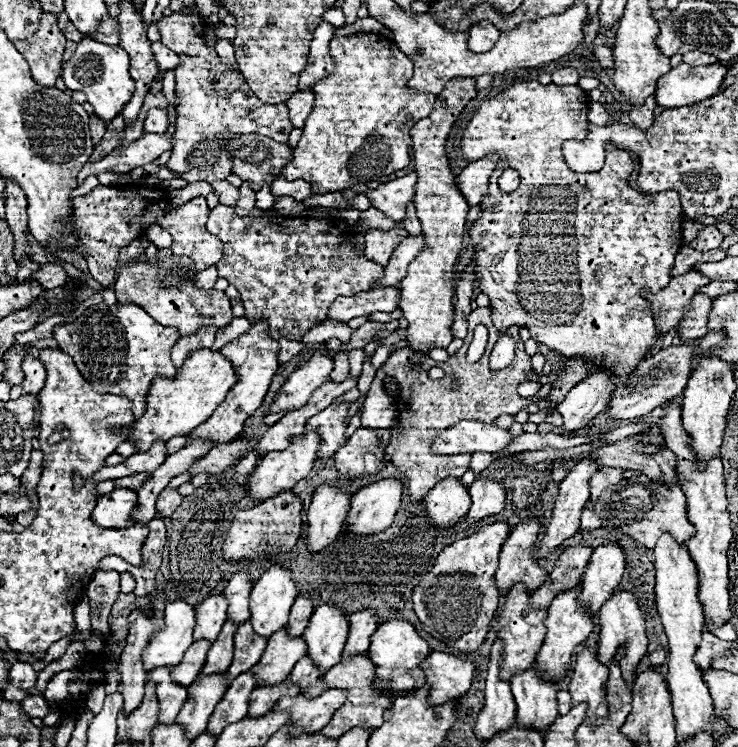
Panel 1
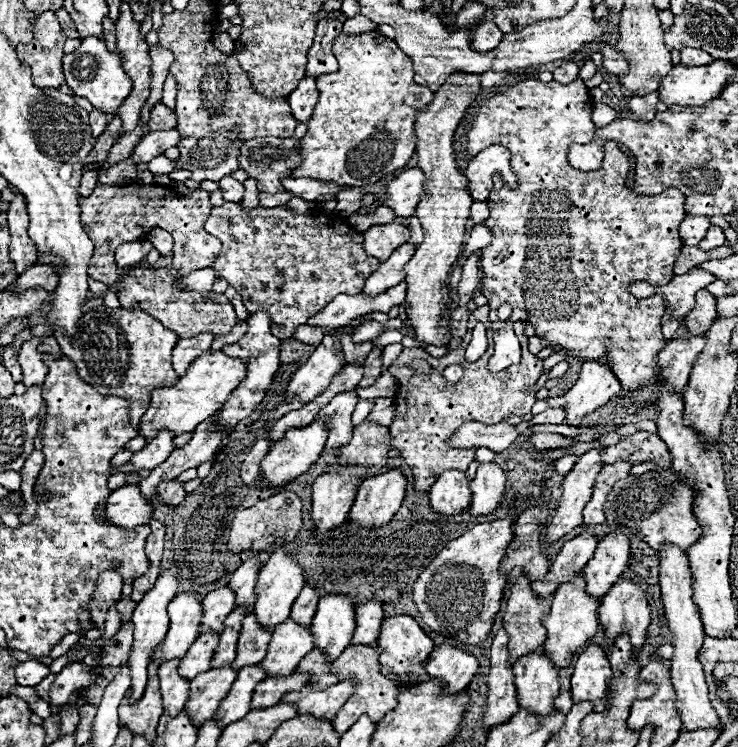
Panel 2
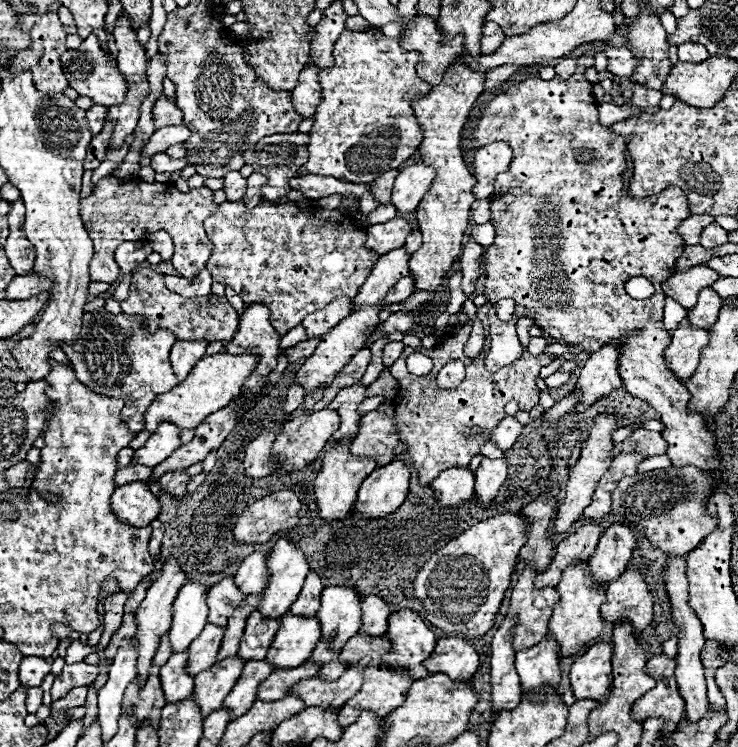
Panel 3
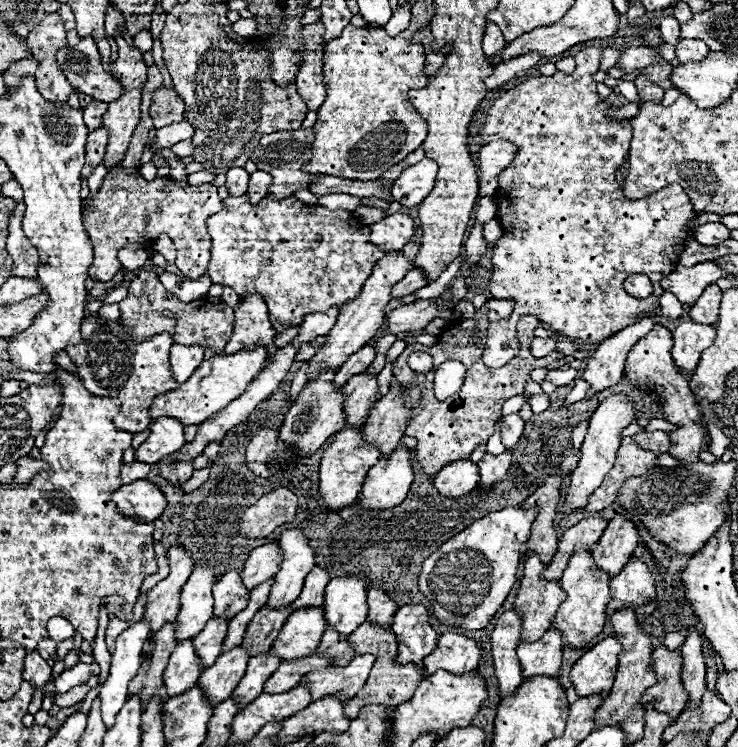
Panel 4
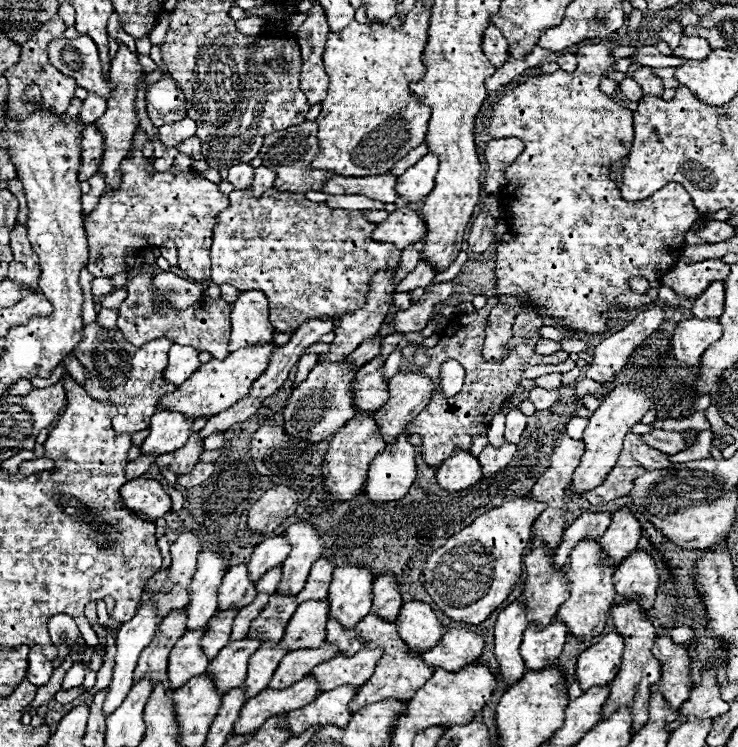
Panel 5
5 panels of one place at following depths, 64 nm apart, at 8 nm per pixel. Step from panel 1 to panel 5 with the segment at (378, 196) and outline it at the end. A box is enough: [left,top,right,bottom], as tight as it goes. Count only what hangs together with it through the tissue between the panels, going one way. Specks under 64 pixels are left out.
[396,154,438,204]

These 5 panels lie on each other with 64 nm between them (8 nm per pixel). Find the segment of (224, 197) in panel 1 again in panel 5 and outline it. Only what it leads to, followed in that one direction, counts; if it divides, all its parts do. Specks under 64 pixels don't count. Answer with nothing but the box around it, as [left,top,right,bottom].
[228,164,254,190]

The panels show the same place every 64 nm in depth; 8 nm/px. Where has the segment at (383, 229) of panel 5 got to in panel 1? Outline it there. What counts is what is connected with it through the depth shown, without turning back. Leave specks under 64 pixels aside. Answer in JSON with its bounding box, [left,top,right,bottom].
[364,228,408,266]

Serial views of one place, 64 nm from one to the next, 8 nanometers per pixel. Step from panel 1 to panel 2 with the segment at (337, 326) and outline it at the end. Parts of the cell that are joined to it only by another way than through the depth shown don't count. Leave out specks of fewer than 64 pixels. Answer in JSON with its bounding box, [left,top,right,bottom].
[294,326,372,364]

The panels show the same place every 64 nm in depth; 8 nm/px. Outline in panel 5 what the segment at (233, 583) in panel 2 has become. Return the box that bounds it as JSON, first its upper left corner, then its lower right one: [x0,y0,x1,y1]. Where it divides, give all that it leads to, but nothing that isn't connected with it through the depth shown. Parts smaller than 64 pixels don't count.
[248,536,290,582]

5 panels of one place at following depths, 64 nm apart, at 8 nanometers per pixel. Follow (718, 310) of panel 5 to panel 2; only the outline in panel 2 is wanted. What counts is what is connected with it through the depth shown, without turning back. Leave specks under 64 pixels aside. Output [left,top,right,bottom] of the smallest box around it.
[684,290,716,336]

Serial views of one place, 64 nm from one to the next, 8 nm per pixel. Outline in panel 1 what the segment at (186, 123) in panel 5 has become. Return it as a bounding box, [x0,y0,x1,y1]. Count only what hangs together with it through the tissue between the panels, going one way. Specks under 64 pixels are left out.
[78,134,172,186]

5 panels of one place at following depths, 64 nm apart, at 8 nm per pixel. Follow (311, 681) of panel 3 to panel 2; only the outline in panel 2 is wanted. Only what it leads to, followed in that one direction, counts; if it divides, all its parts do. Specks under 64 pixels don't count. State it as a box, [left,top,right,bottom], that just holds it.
[280,680,354,720]

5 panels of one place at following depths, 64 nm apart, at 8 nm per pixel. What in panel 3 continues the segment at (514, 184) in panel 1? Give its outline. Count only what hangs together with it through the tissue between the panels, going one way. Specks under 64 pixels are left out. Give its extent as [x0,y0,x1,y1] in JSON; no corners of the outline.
[472,142,512,198]

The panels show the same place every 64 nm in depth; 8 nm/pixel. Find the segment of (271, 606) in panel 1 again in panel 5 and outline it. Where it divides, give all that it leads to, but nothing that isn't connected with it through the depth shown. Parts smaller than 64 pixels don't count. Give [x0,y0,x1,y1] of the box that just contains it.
[276,522,324,596]

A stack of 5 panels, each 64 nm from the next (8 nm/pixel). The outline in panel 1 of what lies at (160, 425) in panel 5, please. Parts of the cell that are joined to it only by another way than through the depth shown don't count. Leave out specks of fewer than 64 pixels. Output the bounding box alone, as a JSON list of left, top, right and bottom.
[92,442,166,482]

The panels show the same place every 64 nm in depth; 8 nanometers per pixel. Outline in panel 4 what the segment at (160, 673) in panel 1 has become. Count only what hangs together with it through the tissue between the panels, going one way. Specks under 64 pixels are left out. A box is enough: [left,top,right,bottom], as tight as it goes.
[164,640,202,698]

